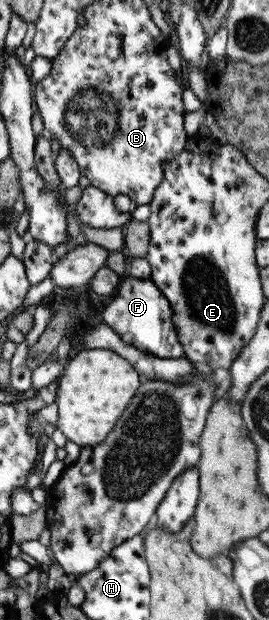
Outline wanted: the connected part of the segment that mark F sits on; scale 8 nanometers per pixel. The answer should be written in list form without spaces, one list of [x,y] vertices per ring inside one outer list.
[[[122,277],[121,284],[112,302],[101,310],[103,322],[130,346],[143,353],[150,353],[160,358],[184,357],[184,349],[178,338],[177,328],[172,318],[172,307],[169,300],[151,279]]]

